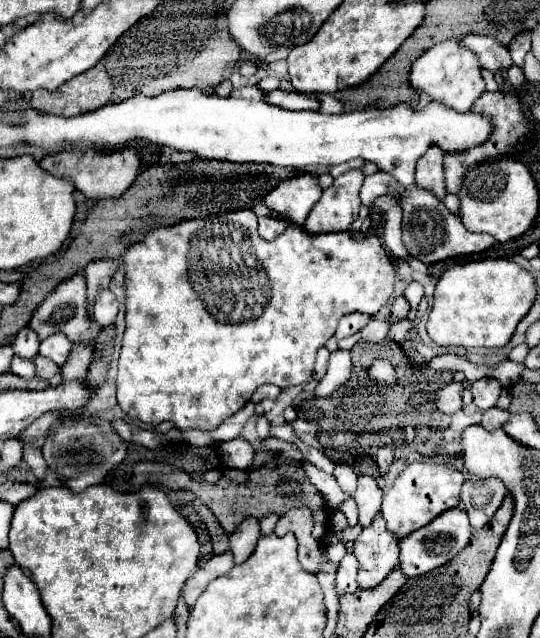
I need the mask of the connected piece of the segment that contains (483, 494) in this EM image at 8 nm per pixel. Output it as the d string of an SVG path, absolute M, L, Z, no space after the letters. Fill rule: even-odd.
M468 477L462 485L462 507L474 527L484 527L506 497L506 487L500 479Z

